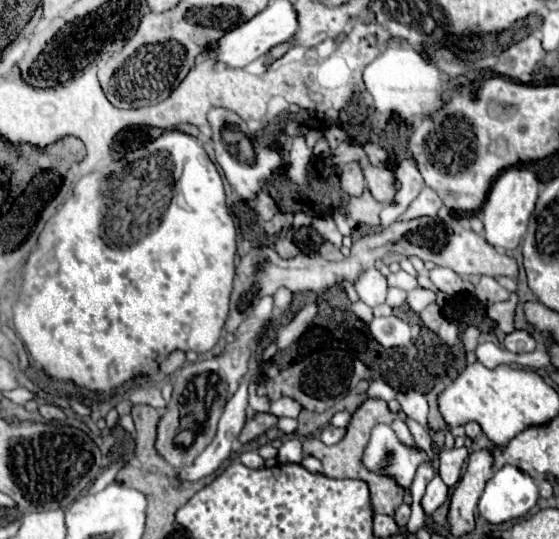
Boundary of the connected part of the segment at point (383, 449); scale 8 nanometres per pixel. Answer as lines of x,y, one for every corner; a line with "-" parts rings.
376,425
372,429
370,443
364,451
364,465
380,475
390,475
394,477
404,489
404,501
410,503
410,493
408,487
414,479
416,467
426,461
426,453
422,449
414,451
404,447
398,437
394,435
390,425

